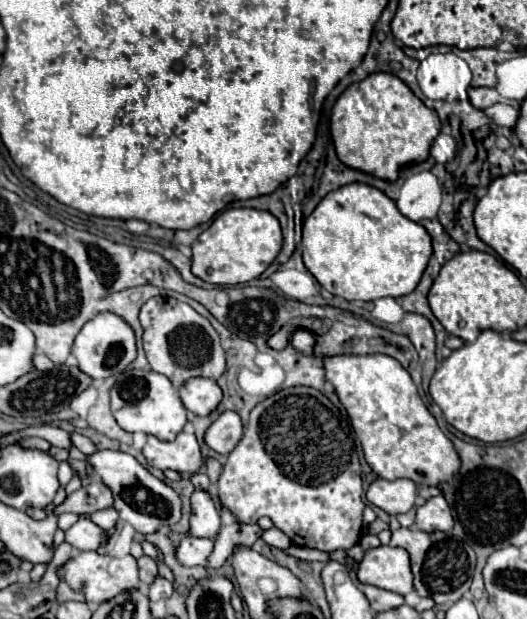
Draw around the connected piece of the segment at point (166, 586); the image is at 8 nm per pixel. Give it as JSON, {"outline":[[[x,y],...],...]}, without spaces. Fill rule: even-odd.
{"outline":[[[157,578],[151,586],[149,586],[149,600],[151,602],[157,602],[157,600],[163,600],[163,598],[169,598],[173,594],[173,584],[165,578]]]}

